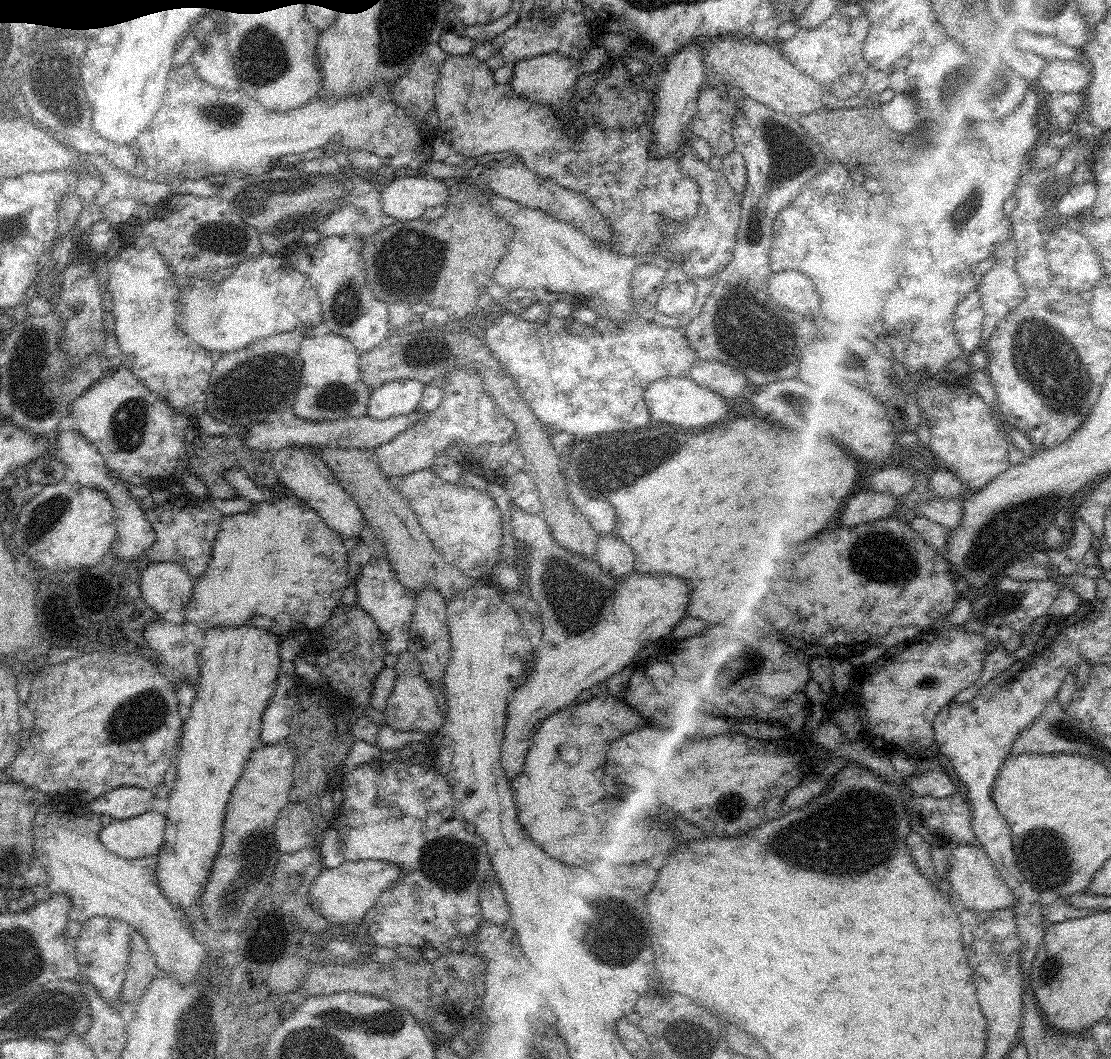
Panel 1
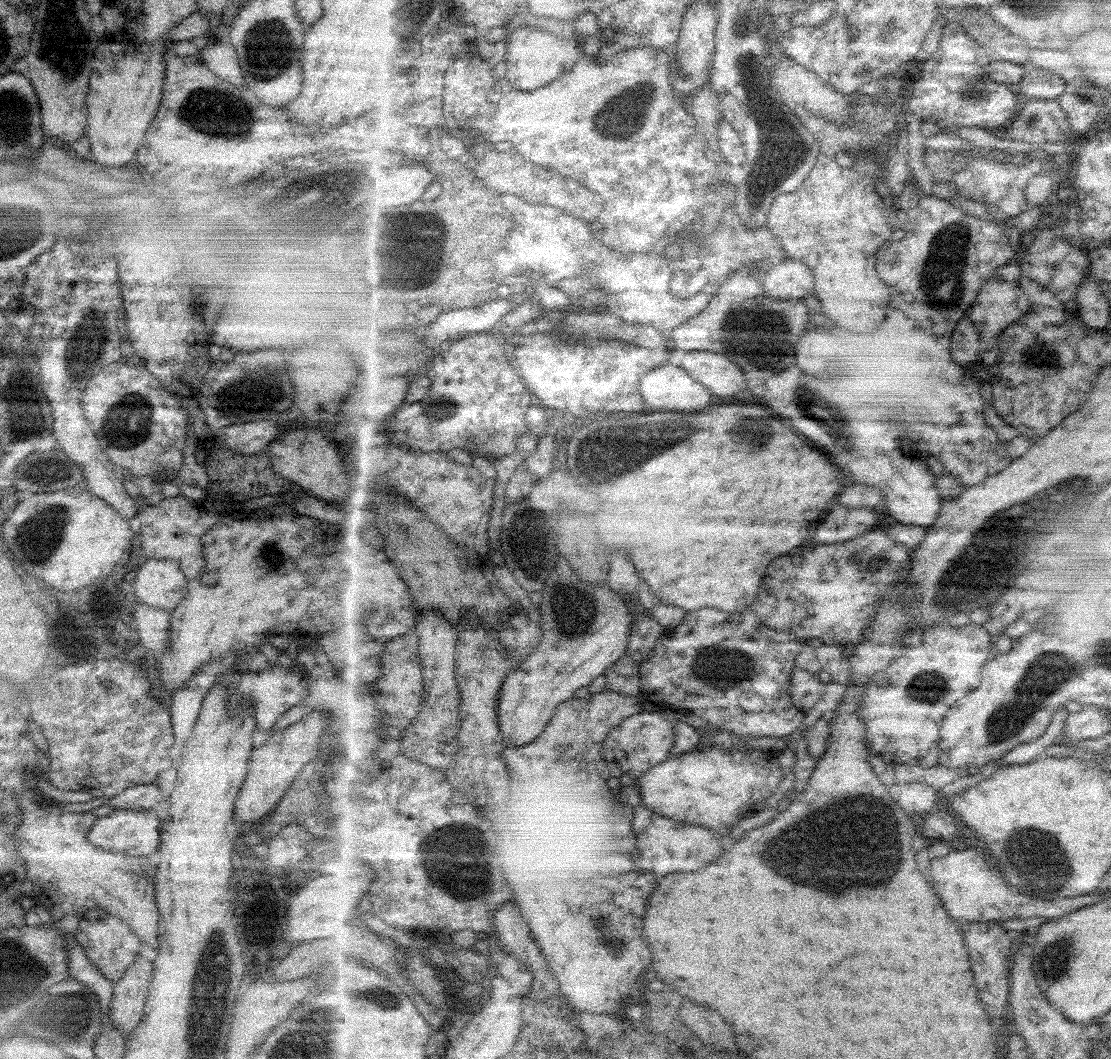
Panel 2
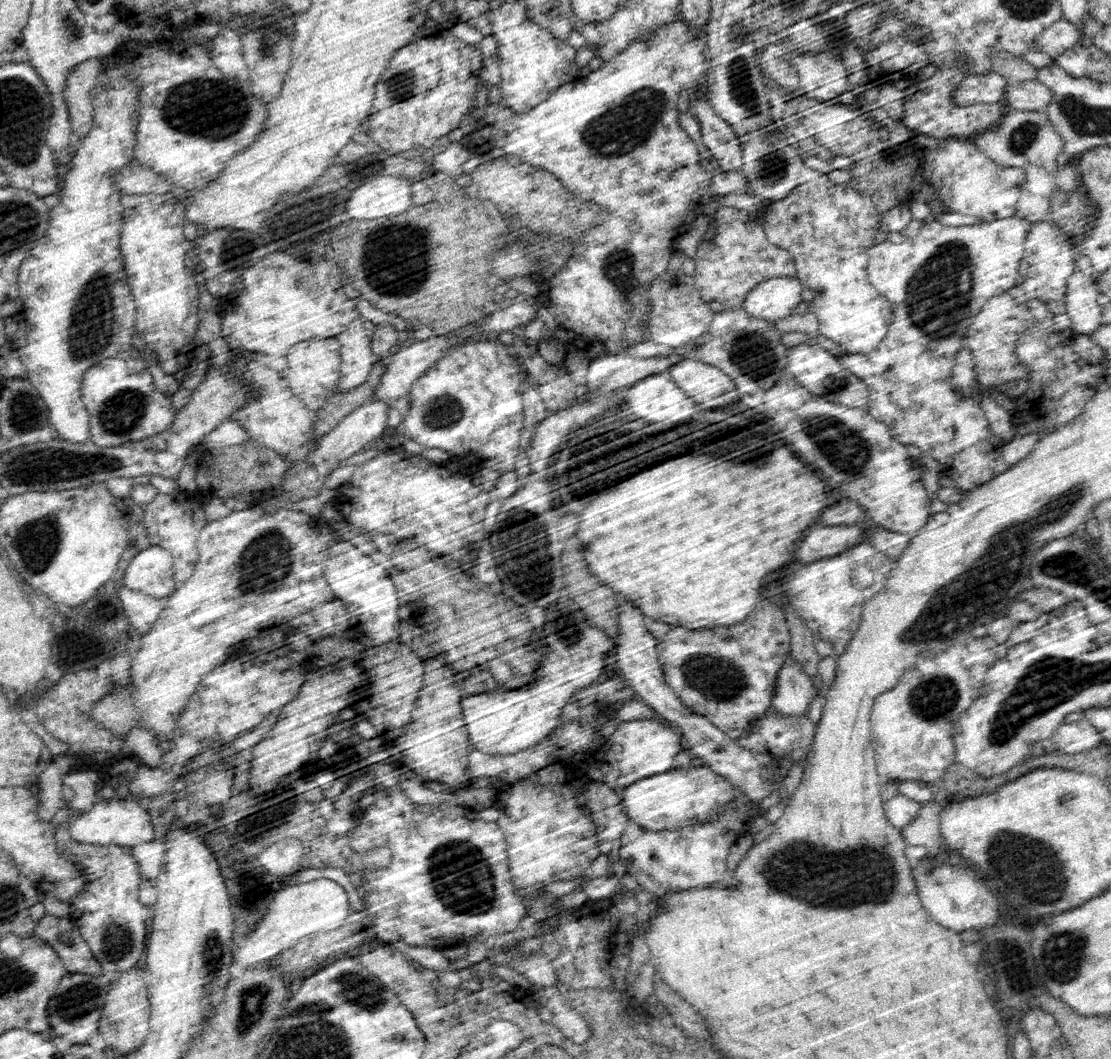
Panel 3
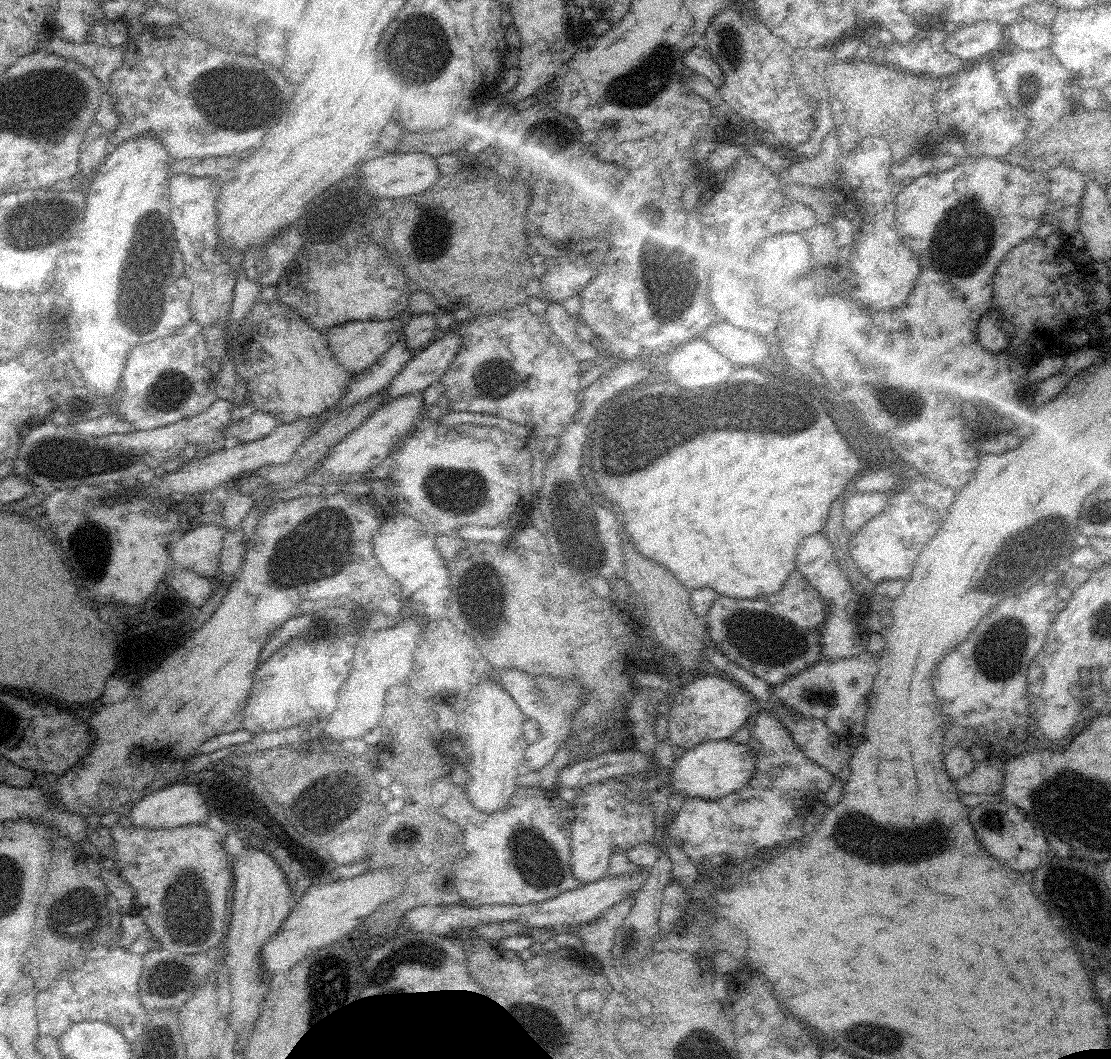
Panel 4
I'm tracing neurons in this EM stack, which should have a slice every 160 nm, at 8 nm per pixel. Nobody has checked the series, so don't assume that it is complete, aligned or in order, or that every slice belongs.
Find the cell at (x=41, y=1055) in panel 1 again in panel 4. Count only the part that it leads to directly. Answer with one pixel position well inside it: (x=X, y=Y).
(x=96, y=1044)

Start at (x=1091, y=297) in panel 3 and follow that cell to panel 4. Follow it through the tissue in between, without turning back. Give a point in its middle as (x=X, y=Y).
(x=1099, y=229)

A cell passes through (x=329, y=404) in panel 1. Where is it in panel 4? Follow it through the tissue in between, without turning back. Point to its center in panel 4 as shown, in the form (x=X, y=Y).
(x=356, y=346)

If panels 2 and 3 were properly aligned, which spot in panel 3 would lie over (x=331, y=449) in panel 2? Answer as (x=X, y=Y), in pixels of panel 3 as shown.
(x=331, y=442)

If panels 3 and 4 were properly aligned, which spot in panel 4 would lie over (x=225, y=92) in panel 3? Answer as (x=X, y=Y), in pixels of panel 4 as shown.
(x=260, y=72)

